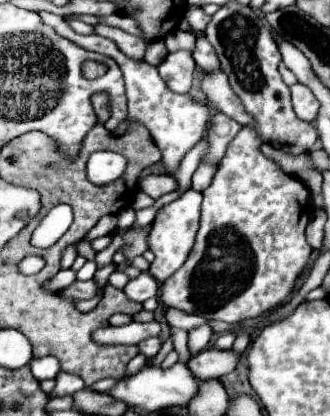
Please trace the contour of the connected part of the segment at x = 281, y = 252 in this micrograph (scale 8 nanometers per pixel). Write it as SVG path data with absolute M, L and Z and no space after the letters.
M247 126L241 128L229 144L211 186L203 192L201 228L197 232L195 246L183 268L163 282L161 298L165 306L203 316L205 320L235 324L277 308L293 292L295 280L301 276L313 252L305 240L305 226L313 212L311 194L299 178L285 174L275 162L267 160L259 152L259 144L261 140L257 140L253 130Z

